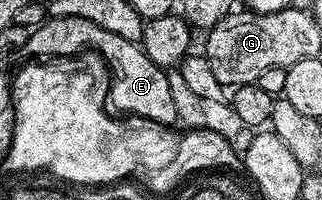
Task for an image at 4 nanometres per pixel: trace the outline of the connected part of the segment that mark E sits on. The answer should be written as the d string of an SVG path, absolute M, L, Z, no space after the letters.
M81 16L48 17L47 21L31 30L25 48L21 48L19 58L23 60L60 60L84 52L94 52L103 57L110 71L110 105L115 105L123 114L141 118L154 124L171 124L176 121L177 111L173 92L169 88L167 70L153 64L138 42L130 42L117 32L93 24L93 20Z

